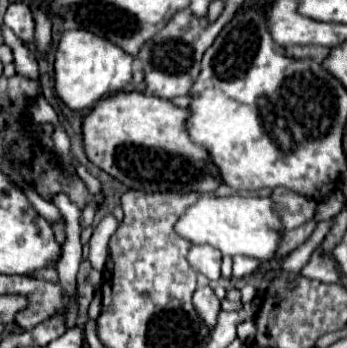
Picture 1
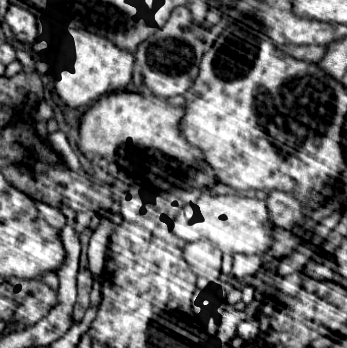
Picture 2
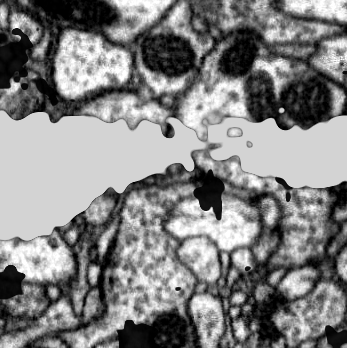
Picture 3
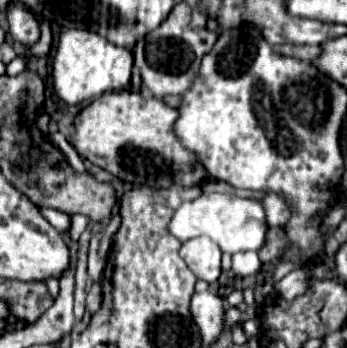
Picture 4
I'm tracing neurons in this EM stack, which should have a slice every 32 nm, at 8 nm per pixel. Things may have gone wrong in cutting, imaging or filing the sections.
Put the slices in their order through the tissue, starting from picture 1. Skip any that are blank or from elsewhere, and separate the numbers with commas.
1, 2, 4, 3

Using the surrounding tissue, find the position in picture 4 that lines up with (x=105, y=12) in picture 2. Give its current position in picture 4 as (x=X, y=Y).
(x=105, y=12)

